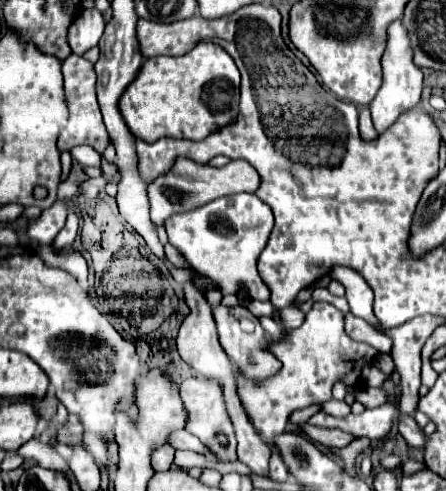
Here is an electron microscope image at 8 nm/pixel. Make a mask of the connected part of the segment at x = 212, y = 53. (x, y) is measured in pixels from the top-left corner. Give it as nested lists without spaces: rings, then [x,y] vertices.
[[[207,41],[181,57],[149,57],[133,85],[123,93],[119,109],[131,133],[147,143],[161,137],[201,141],[215,129],[235,121],[239,81],[241,75],[231,55]]]

